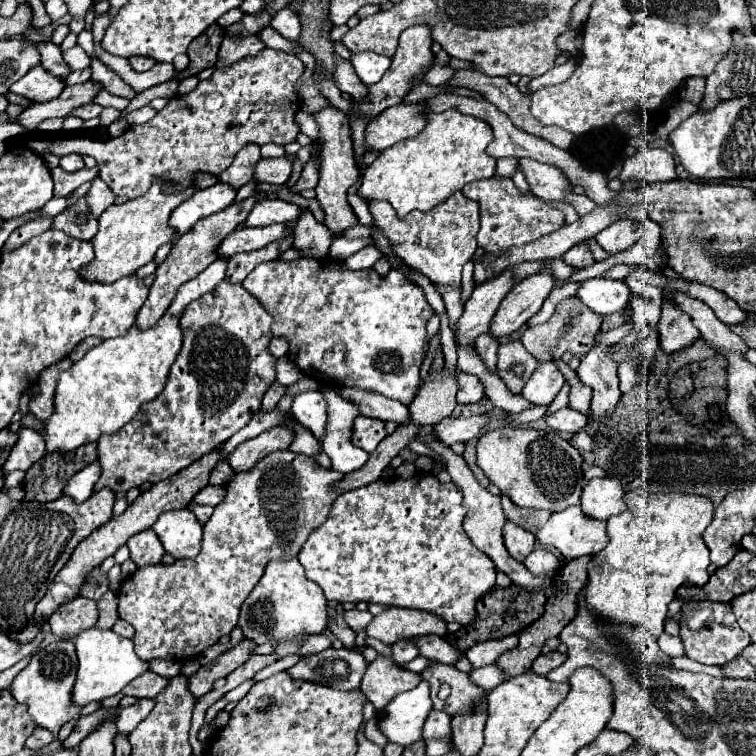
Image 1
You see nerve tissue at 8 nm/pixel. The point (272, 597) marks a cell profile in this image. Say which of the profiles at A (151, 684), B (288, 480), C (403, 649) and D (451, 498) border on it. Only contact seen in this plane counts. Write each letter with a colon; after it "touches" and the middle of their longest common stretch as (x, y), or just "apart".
A: apart
B: touches (257, 583)
C: apart
D: touches (312, 580)

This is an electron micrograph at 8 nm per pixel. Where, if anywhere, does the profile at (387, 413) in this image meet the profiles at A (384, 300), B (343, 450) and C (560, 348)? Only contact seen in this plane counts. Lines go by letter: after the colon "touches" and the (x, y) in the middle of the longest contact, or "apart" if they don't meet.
A: touches (375, 392)
B: touches (348, 400)
C: apart

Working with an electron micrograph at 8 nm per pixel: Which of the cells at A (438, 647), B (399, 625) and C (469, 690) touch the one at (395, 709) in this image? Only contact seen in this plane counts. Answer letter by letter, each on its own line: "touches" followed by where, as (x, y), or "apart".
A: apart
B: apart
C: touches (429, 692)

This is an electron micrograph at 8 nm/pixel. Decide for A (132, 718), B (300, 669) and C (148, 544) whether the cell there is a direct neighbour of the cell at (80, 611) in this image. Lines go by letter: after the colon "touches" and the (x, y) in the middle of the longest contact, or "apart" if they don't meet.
A: apart
B: apart
C: apart

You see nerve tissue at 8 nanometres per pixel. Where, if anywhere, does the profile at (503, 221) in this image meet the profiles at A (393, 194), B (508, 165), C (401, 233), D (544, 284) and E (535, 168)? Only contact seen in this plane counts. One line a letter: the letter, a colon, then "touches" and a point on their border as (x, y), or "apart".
A: touches (476, 180)
B: touches (503, 175)
C: touches (478, 211)
D: apart
E: touches (537, 197)

